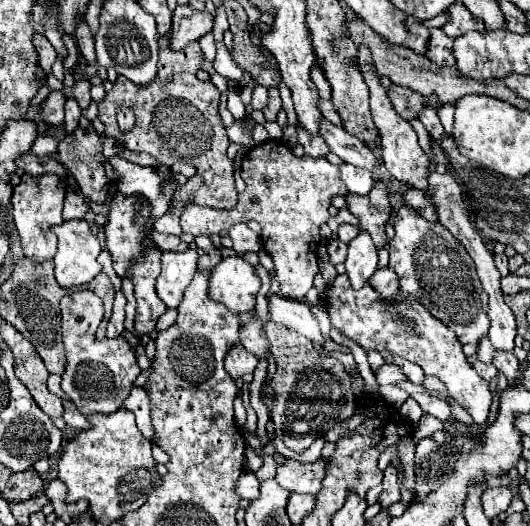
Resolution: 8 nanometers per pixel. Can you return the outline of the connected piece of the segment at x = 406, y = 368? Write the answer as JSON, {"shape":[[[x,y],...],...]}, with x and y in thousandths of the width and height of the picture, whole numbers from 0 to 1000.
{"shape":[[[743,681],[740,688],[743,688],[747,696],[755,696],[755,700],[758,700],[758,707],[774,719],[774,726],[781,726],[781,730],[796,730],[796,726],[800,726],[800,707],[796,707],[785,692],[766,688],[762,681]]]}

